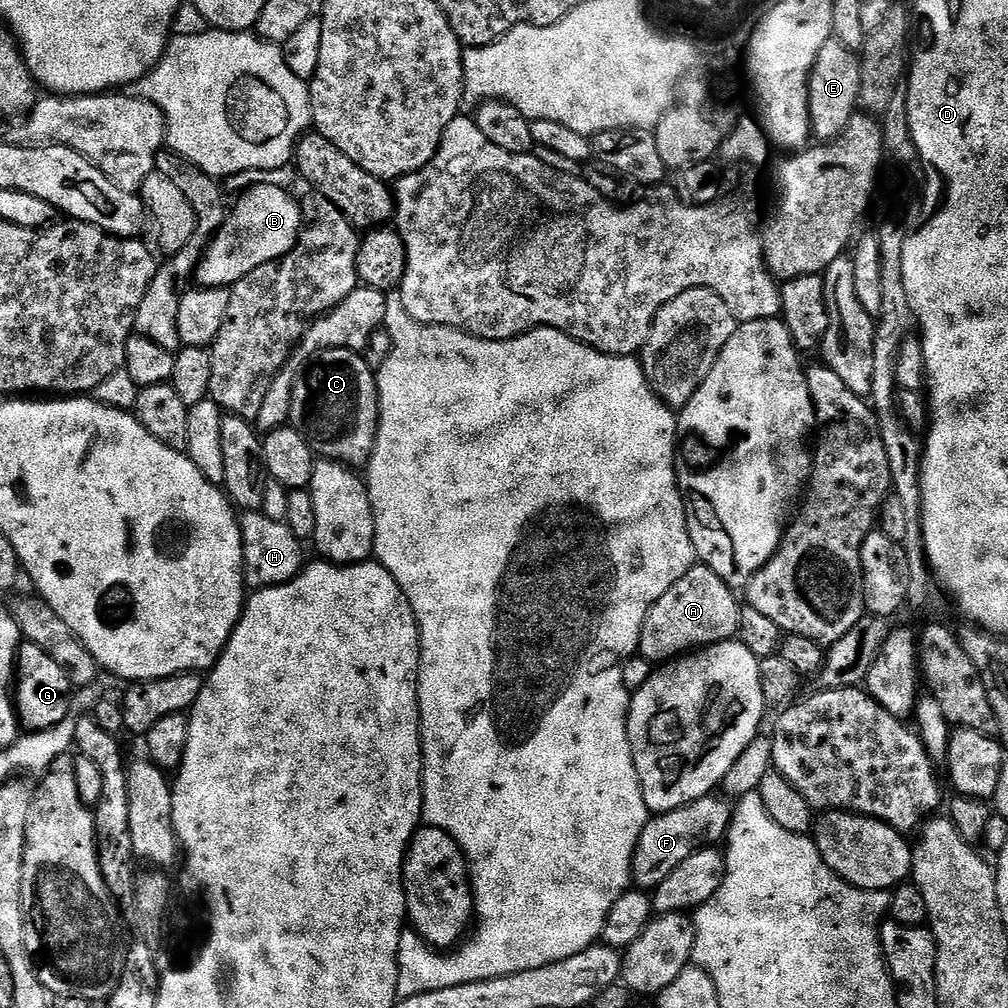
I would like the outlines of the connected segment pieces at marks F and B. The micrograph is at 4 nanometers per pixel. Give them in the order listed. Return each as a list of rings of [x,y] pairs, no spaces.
[[[713,794],[703,796],[701,800],[695,800],[693,804],[687,804],[678,810],[653,815],[646,822],[638,838],[638,846],[632,859],[632,884],[640,890],[655,890],[659,884],[666,882],[666,878],[670,878],[670,874],[674,874],[674,870],[678,870],[678,866],[682,866],[682,862],[686,862],[686,858],[690,858],[690,854],[705,846],[719,845],[727,837],[728,828],[732,824],[733,811],[734,804],[731,799]]]
[[[257,182],[240,196],[236,205],[224,217],[224,225],[207,241],[208,249],[199,257],[194,269],[197,285],[206,288],[231,289],[232,285],[246,278],[258,266],[282,260],[300,243],[304,216],[300,212],[301,201],[292,197],[286,188]]]

